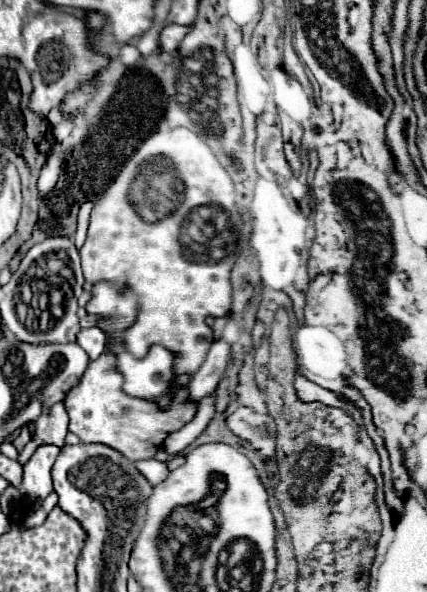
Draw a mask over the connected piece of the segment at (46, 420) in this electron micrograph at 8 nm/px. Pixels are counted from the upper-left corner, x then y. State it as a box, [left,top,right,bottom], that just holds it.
[19,401,69,463]

